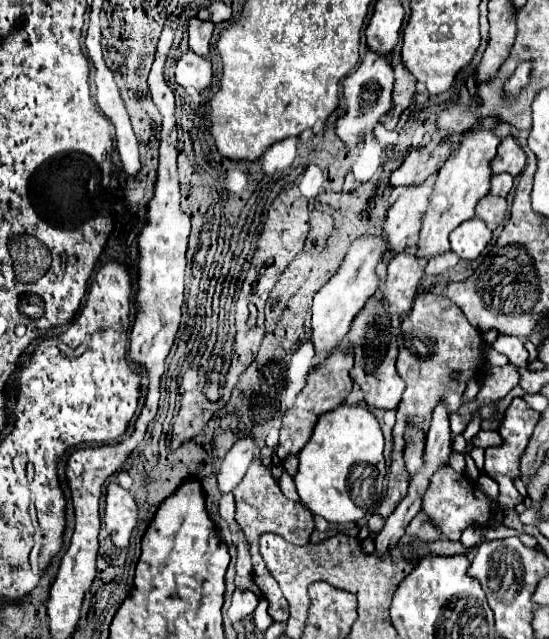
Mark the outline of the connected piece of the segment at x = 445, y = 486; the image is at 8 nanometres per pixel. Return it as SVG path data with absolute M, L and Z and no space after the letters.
M443 464L431 478L429 488L423 494L421 512L427 514L429 522L441 532L445 540L457 542L465 528L485 528L493 518L493 502L487 498L487 494L479 488L475 480L471 480L465 474L455 472L449 464Z

